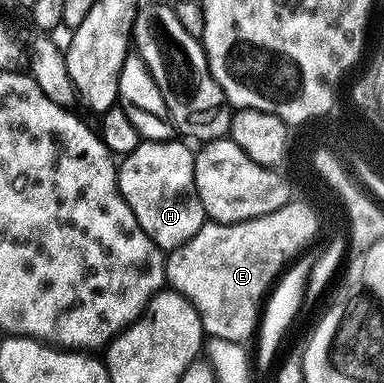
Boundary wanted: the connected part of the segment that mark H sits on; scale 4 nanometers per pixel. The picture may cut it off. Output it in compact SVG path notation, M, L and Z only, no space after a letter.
M177 137L167 141L146 139L131 154L124 156L117 168L121 196L127 205L131 205L135 221L139 221L143 233L147 233L147 237L151 237L151 241L155 241L155 245L166 253L191 241L191 237L195 237L195 233L199 233L201 226L207 222L195 189L194 154L194 148Z

